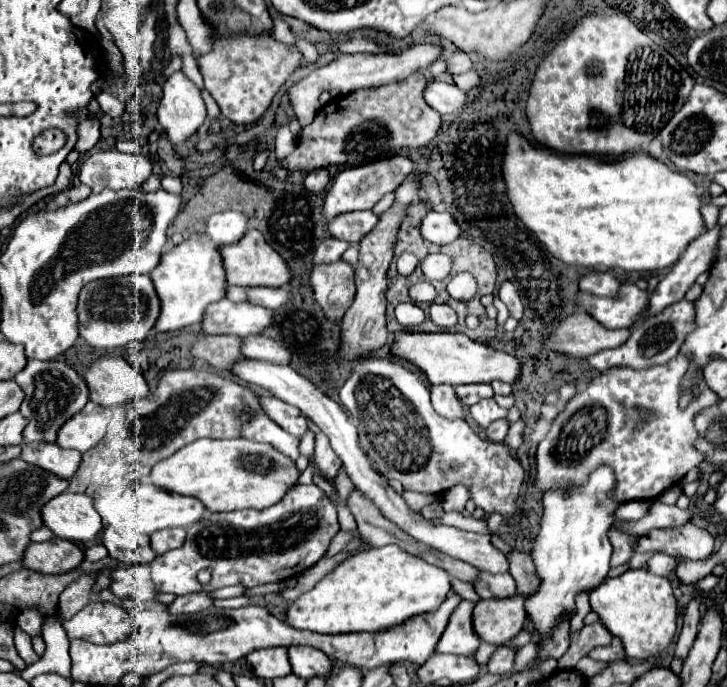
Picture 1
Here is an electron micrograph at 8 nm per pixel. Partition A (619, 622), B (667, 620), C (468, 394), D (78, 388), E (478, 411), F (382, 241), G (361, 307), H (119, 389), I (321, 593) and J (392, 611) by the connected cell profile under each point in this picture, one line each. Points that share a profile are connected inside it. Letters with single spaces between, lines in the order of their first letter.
A B
C
D
E
F G
H
I J

